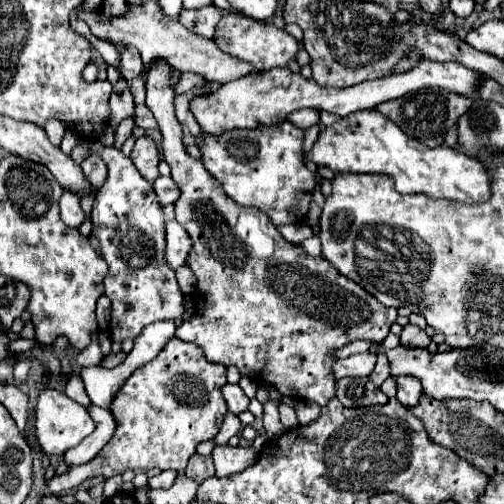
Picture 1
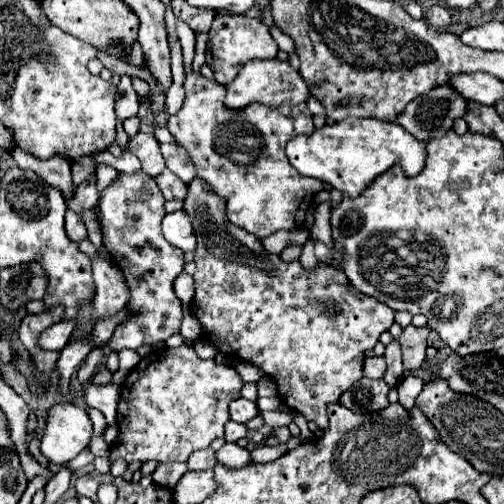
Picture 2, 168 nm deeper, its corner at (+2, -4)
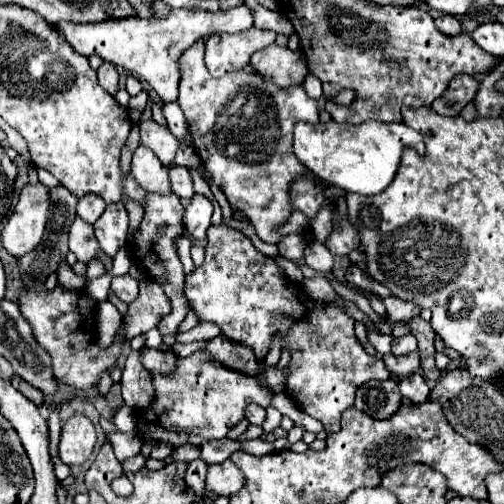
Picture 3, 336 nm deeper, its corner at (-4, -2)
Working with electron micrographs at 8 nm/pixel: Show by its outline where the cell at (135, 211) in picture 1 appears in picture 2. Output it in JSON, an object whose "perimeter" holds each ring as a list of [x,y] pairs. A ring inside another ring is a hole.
{"perimeter":[[[144,171],[136,175],[120,175],[112,185],[101,192],[100,225],[104,235],[104,247],[114,257],[130,287],[130,309],[132,317],[114,331],[108,347],[112,351],[138,349],[140,345],[158,345],[180,331],[182,307],[174,293],[174,279],[182,273],[184,253],[172,247],[160,229],[166,215],[164,197],[156,181]]]}

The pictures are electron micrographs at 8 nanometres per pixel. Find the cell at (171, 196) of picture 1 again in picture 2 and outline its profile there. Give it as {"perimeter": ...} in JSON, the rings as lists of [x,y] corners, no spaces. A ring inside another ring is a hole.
{"perimeter":[[[164,169],[158,177],[156,183],[164,195],[164,199],[184,199],[186,197],[186,183],[174,175],[170,169]]]}

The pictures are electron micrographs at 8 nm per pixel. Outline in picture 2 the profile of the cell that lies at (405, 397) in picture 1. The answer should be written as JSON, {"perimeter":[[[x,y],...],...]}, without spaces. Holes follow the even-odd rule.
{"perimeter":[[[414,375],[404,377],[404,379],[396,385],[396,391],[398,391],[398,395],[400,395],[400,405],[412,409],[412,407],[414,407],[414,399],[420,395],[422,387],[424,387],[422,379],[418,379],[418,377],[414,377]]]}

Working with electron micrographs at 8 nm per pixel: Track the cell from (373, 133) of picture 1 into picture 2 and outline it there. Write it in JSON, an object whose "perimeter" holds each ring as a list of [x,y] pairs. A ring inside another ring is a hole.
{"perimeter":[[[344,119],[316,129],[312,135],[292,137],[286,145],[290,163],[308,177],[316,177],[330,187],[342,191],[346,197],[358,197],[376,177],[400,161],[408,177],[416,177],[426,163],[426,147],[412,139],[398,123],[378,119]]]}

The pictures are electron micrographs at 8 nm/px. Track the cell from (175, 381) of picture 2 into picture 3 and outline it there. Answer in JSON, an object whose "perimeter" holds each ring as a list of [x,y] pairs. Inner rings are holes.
{"perimeter":[[[198,351],[188,359],[178,359],[172,373],[150,373],[154,385],[154,399],[146,409],[136,409],[136,433],[144,441],[182,447],[186,443],[200,447],[206,441],[222,439],[226,433],[244,419],[248,403],[262,407],[270,405],[272,391],[258,385],[250,375],[226,369],[210,353]]]}

